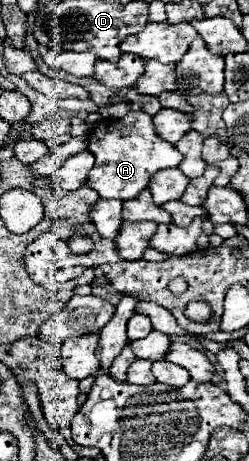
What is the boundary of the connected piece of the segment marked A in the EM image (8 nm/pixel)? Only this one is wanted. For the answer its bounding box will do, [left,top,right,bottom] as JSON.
[87,111,183,199]

